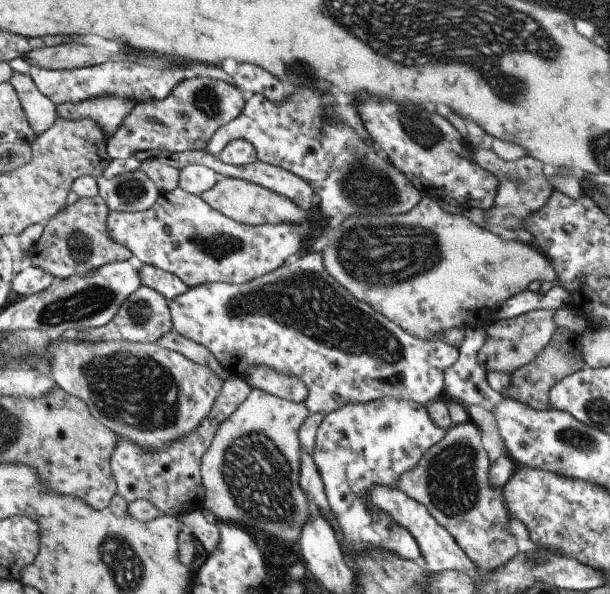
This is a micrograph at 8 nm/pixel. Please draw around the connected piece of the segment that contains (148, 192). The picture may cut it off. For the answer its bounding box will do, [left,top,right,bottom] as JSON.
[97,169,161,212]

